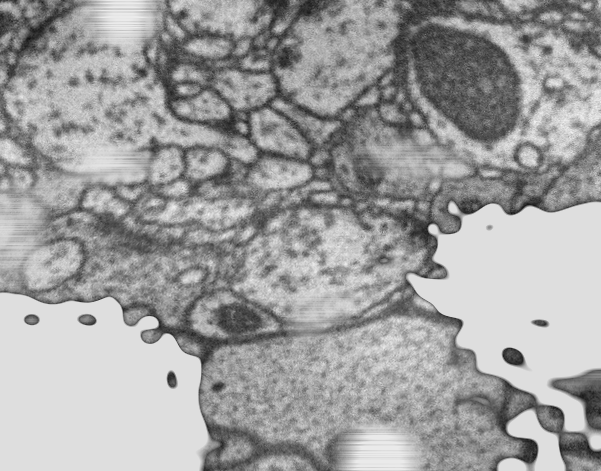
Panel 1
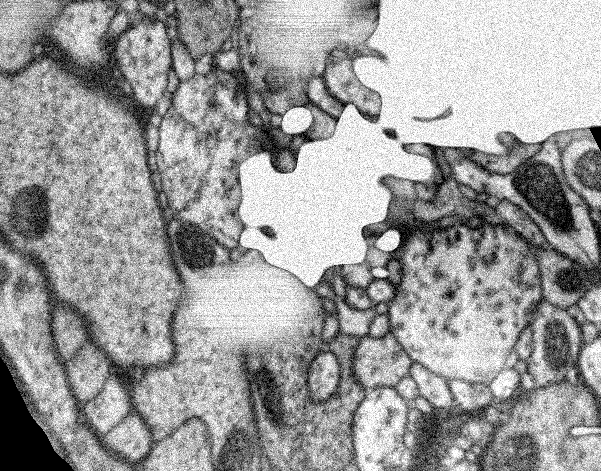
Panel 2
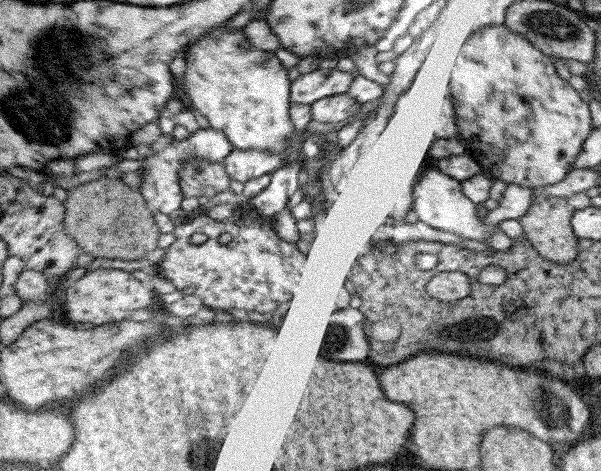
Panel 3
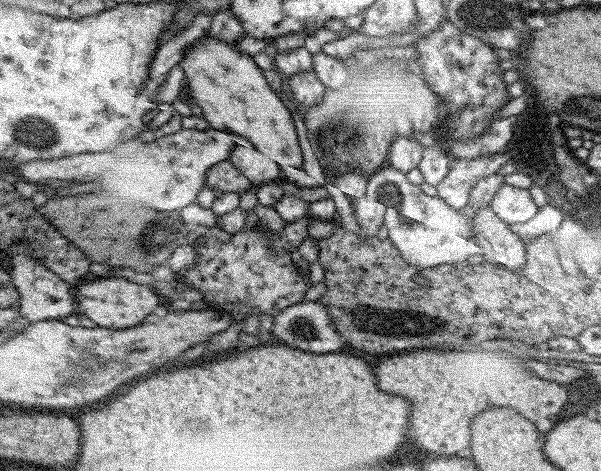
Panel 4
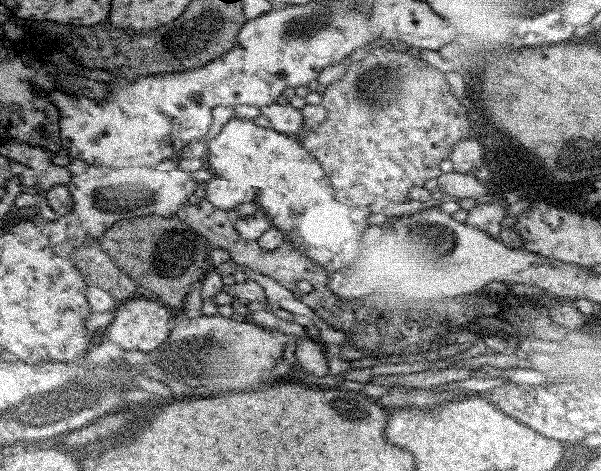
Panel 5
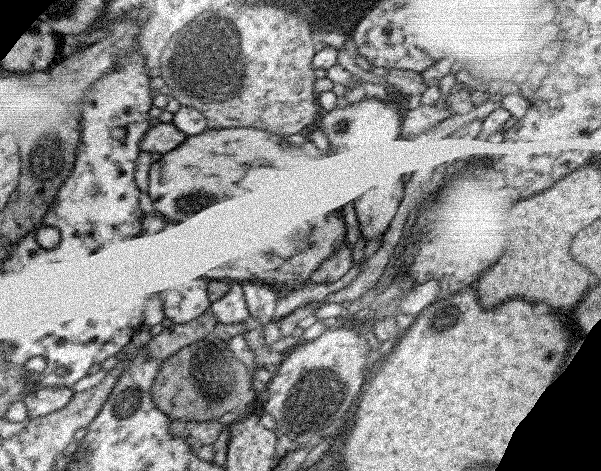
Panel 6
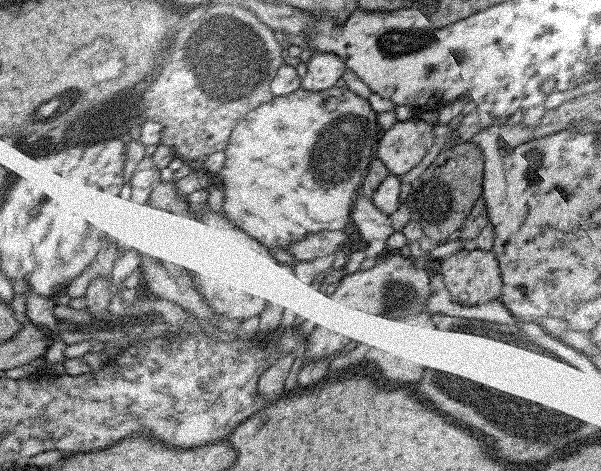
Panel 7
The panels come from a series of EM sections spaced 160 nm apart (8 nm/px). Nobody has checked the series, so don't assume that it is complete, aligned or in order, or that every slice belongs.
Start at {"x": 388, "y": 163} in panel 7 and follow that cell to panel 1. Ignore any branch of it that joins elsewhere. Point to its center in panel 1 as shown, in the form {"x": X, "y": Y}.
{"x": 272, "y": 133}

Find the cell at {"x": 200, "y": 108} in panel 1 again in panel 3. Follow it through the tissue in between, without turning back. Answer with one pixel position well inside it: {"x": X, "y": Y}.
{"x": 331, "y": 109}

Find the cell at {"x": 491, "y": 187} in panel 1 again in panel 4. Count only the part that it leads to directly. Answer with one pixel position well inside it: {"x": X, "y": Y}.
{"x": 118, "y": 233}

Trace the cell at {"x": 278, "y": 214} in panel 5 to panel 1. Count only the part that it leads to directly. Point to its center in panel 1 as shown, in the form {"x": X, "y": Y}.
{"x": 341, "y": 38}

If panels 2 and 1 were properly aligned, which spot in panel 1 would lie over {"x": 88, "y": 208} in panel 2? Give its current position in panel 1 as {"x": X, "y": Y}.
{"x": 328, "y": 400}

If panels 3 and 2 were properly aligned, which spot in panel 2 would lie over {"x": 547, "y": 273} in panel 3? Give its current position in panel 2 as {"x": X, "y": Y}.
{"x": 319, "y": 399}

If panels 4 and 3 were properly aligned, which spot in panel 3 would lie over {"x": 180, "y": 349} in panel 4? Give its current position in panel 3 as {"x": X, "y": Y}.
{"x": 173, "y": 338}

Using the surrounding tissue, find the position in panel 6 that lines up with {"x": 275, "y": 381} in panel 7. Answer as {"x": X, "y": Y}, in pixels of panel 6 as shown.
{"x": 416, "y": 309}

